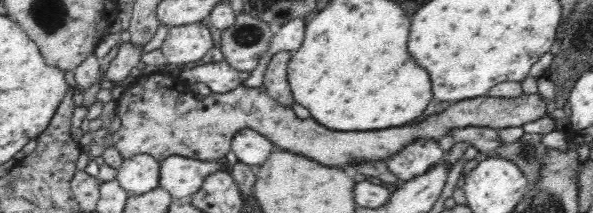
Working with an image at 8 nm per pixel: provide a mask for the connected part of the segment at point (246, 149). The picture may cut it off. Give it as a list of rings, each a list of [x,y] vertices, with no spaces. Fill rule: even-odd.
[[[244,128],[232,140],[231,148],[241,163],[256,169],[273,154],[273,144],[257,131]]]

